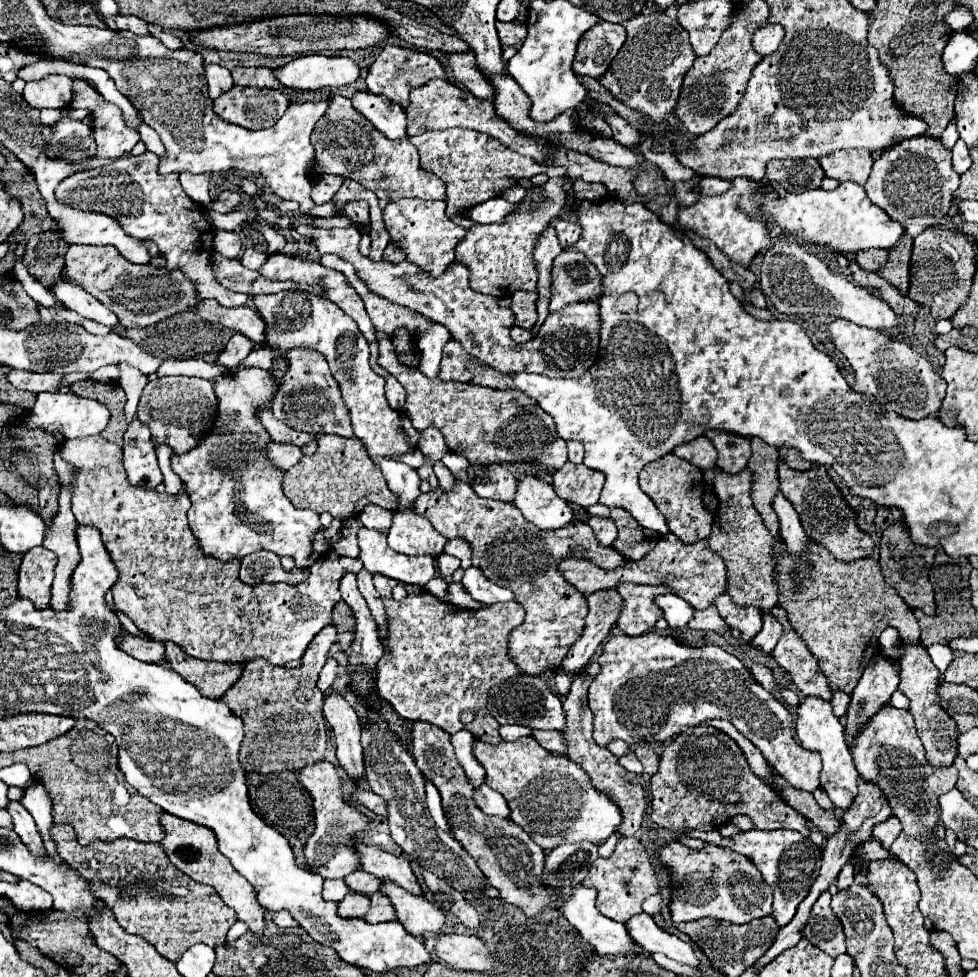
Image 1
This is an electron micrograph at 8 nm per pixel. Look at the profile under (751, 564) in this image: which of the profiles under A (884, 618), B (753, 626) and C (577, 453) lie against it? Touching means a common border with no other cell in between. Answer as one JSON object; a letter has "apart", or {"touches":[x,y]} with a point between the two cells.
{"A":{"touches":[767,530]},"B":{"touches":[748,606]},"C":"apart"}

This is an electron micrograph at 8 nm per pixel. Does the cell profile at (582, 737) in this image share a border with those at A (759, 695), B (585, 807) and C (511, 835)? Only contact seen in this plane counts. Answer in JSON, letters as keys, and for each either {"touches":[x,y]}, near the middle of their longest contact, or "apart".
{"A":{"touches":[592,717]},"B":{"touches":[596,788]},"C":"apart"}

